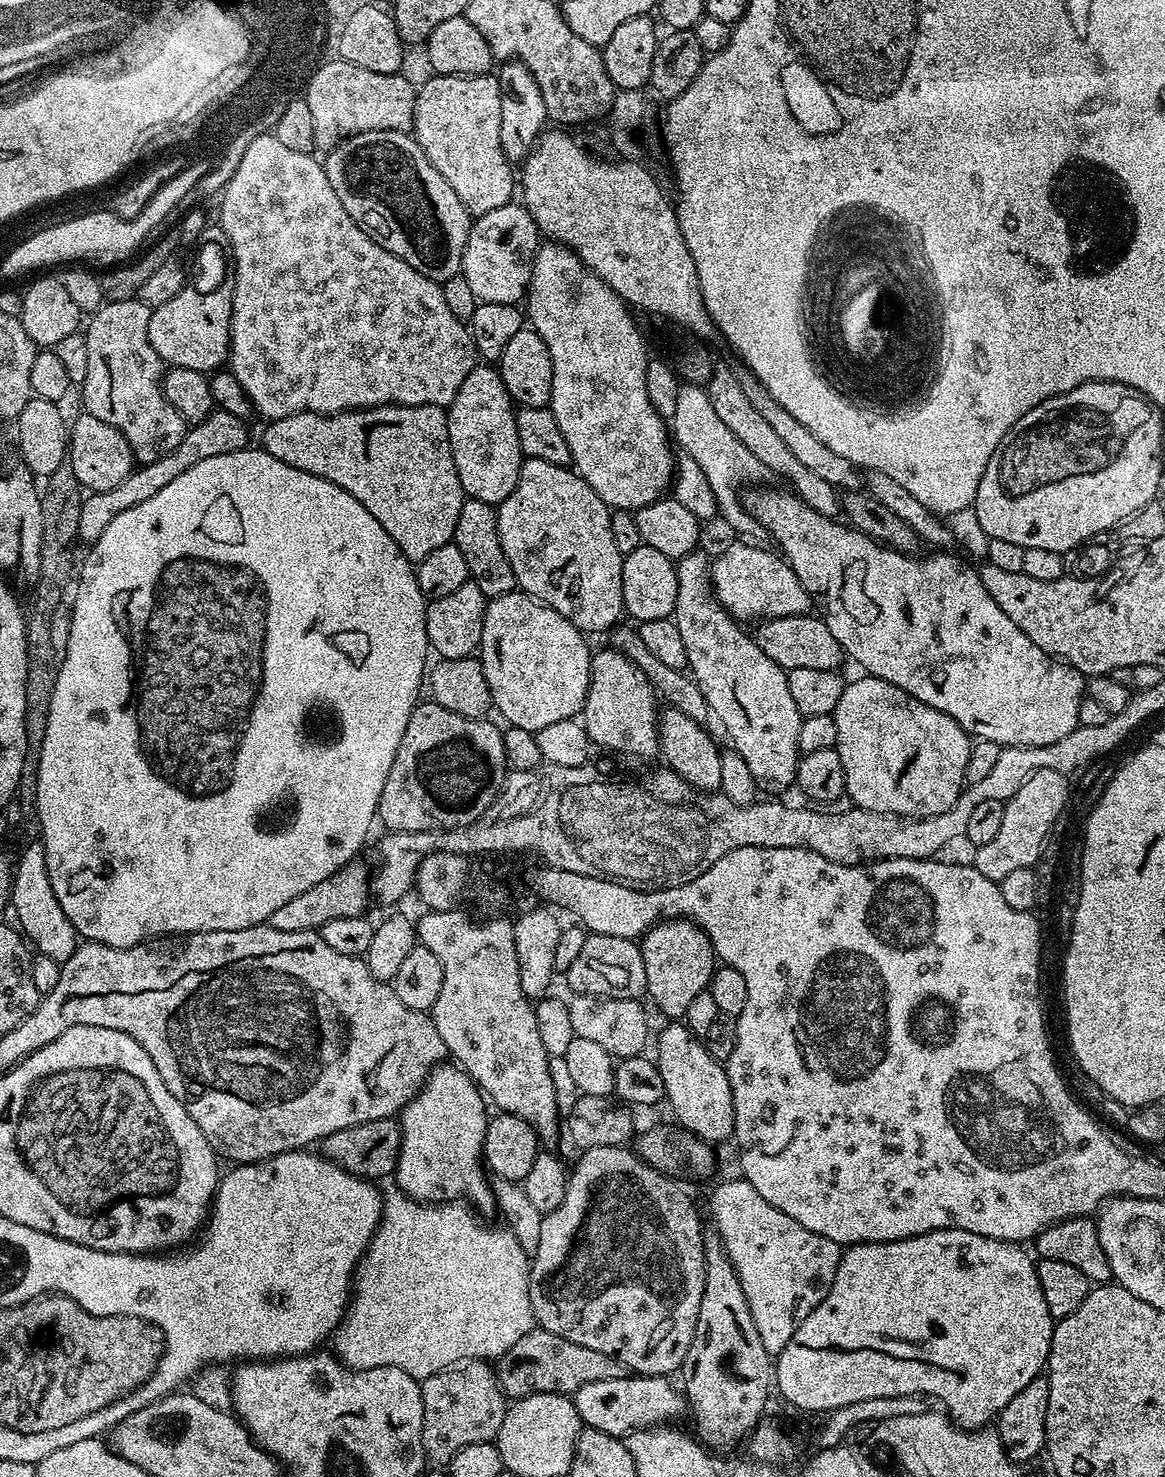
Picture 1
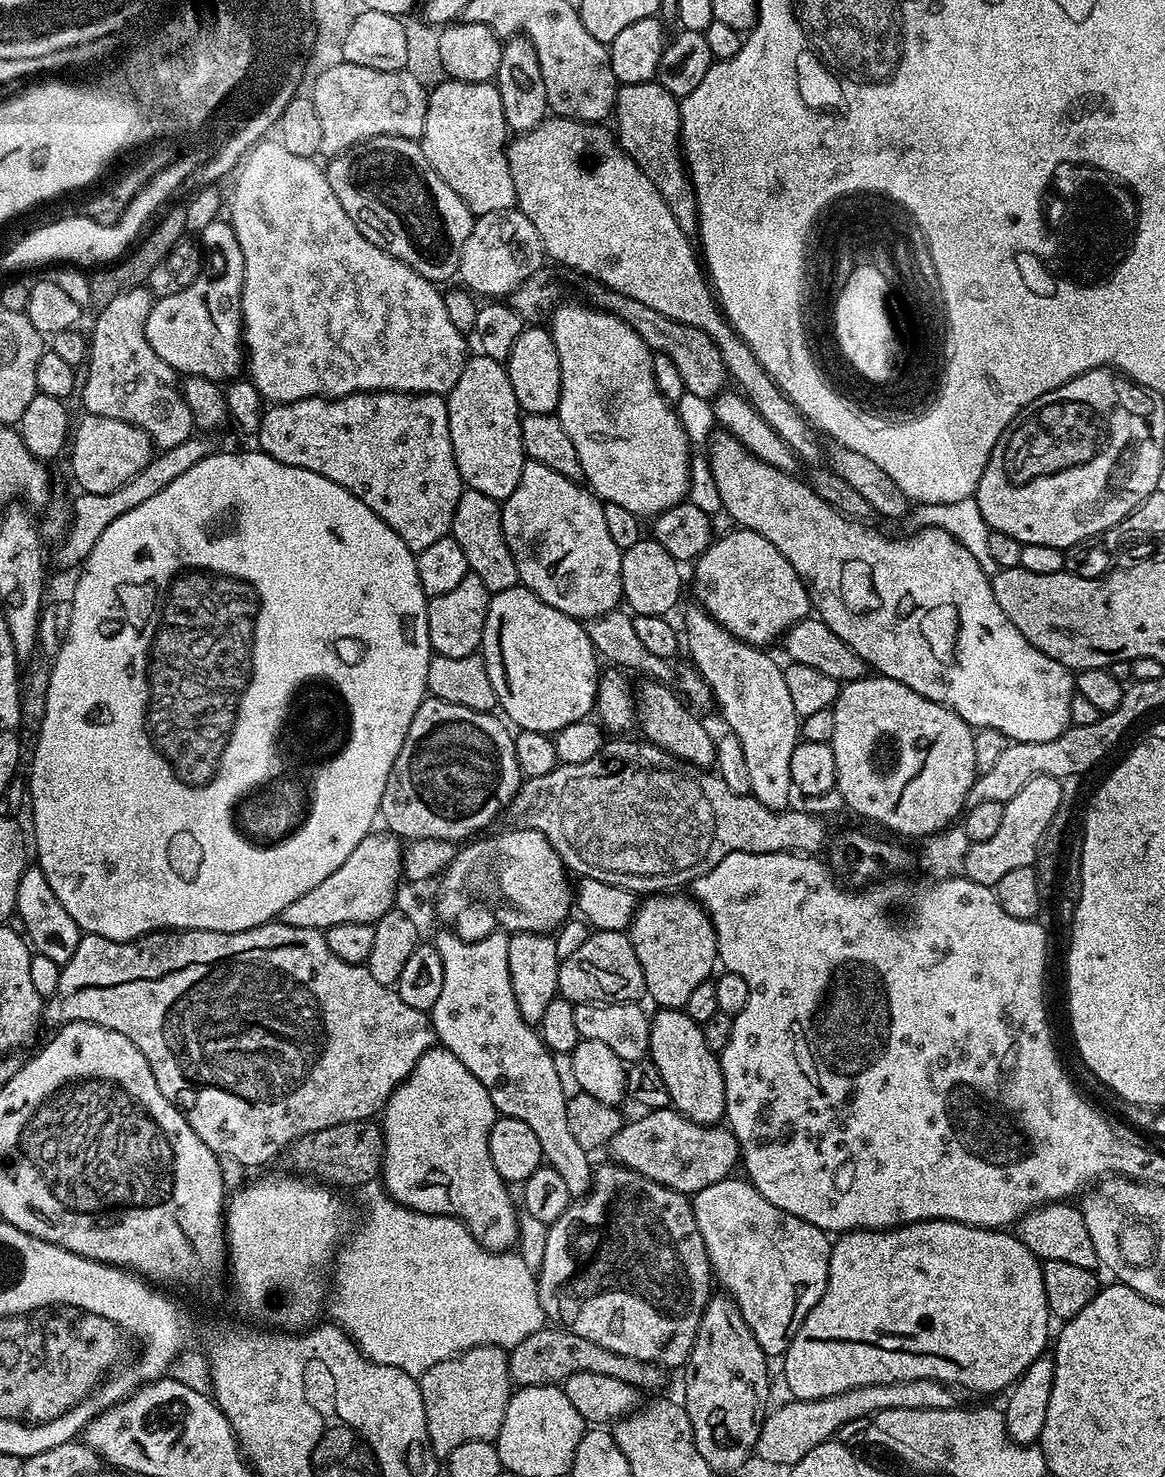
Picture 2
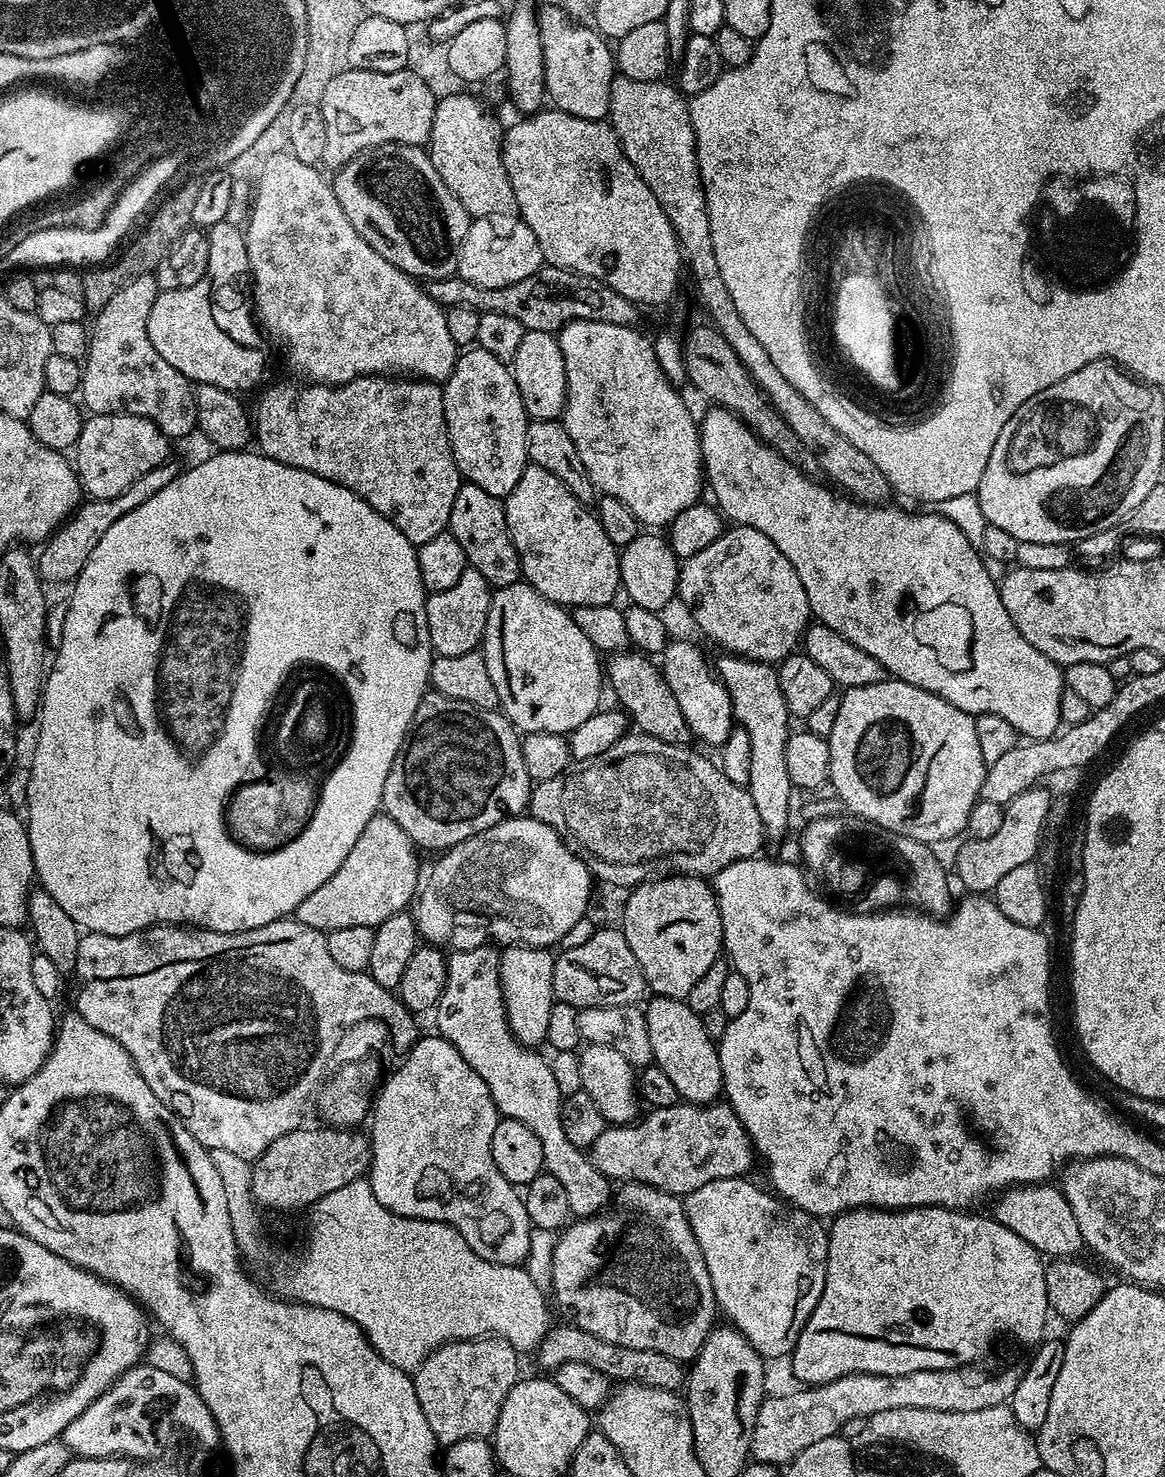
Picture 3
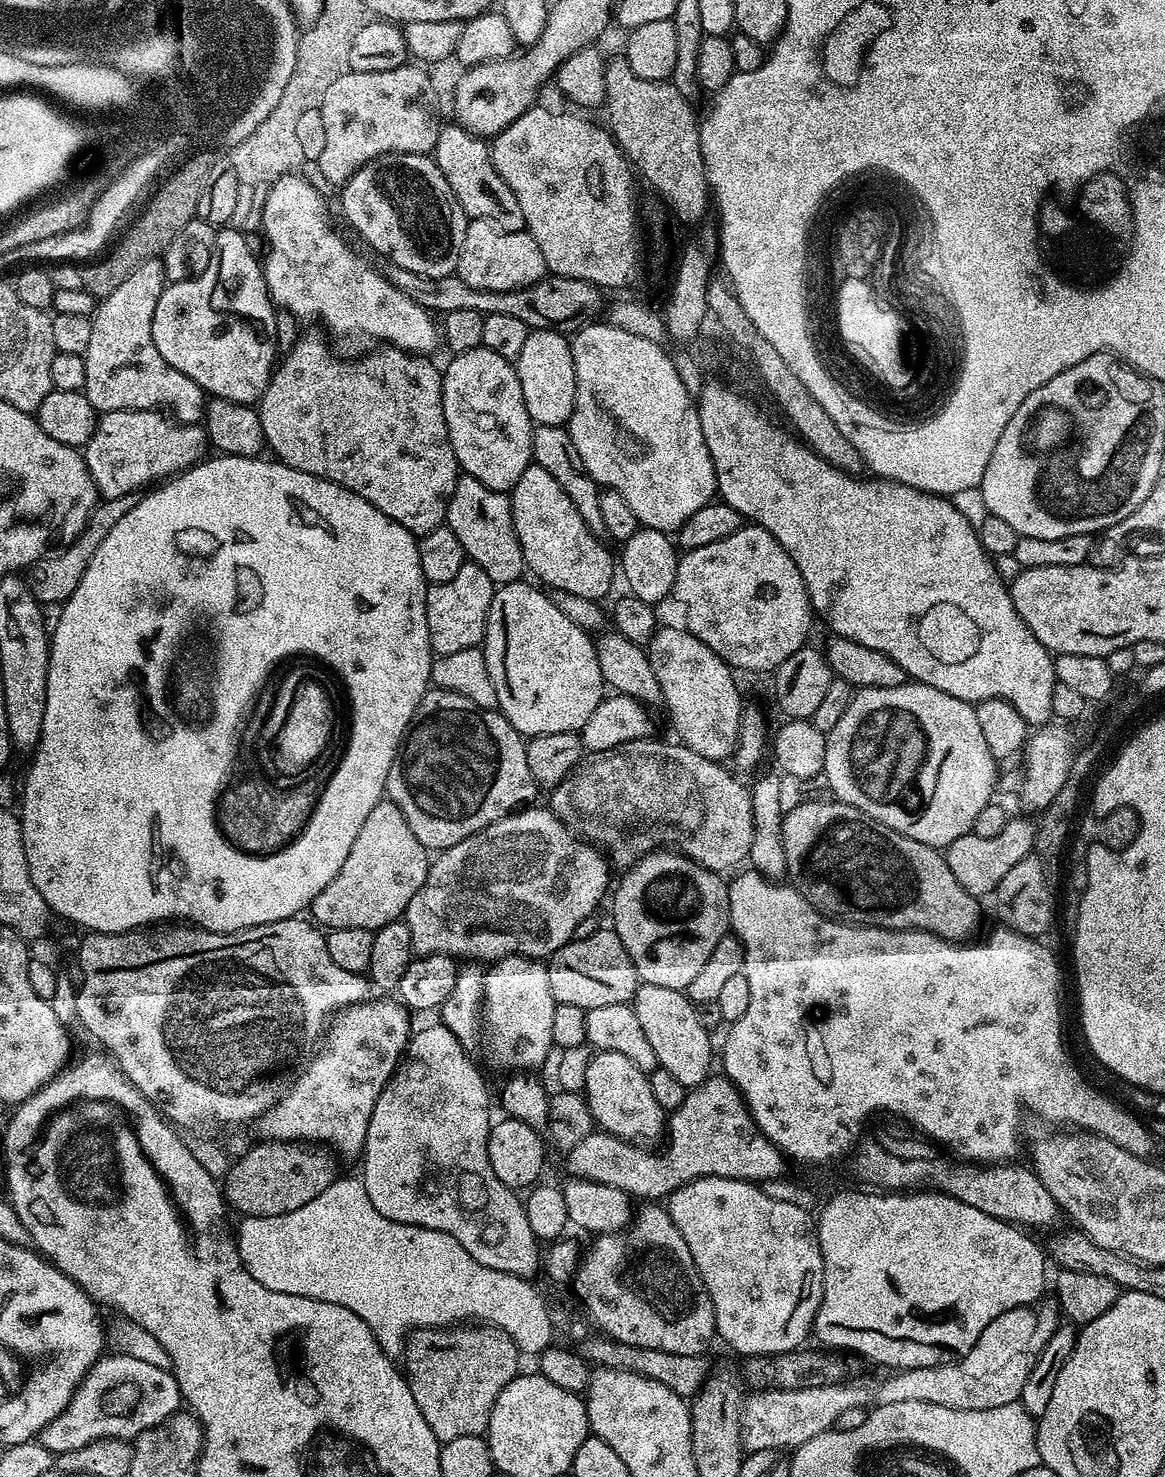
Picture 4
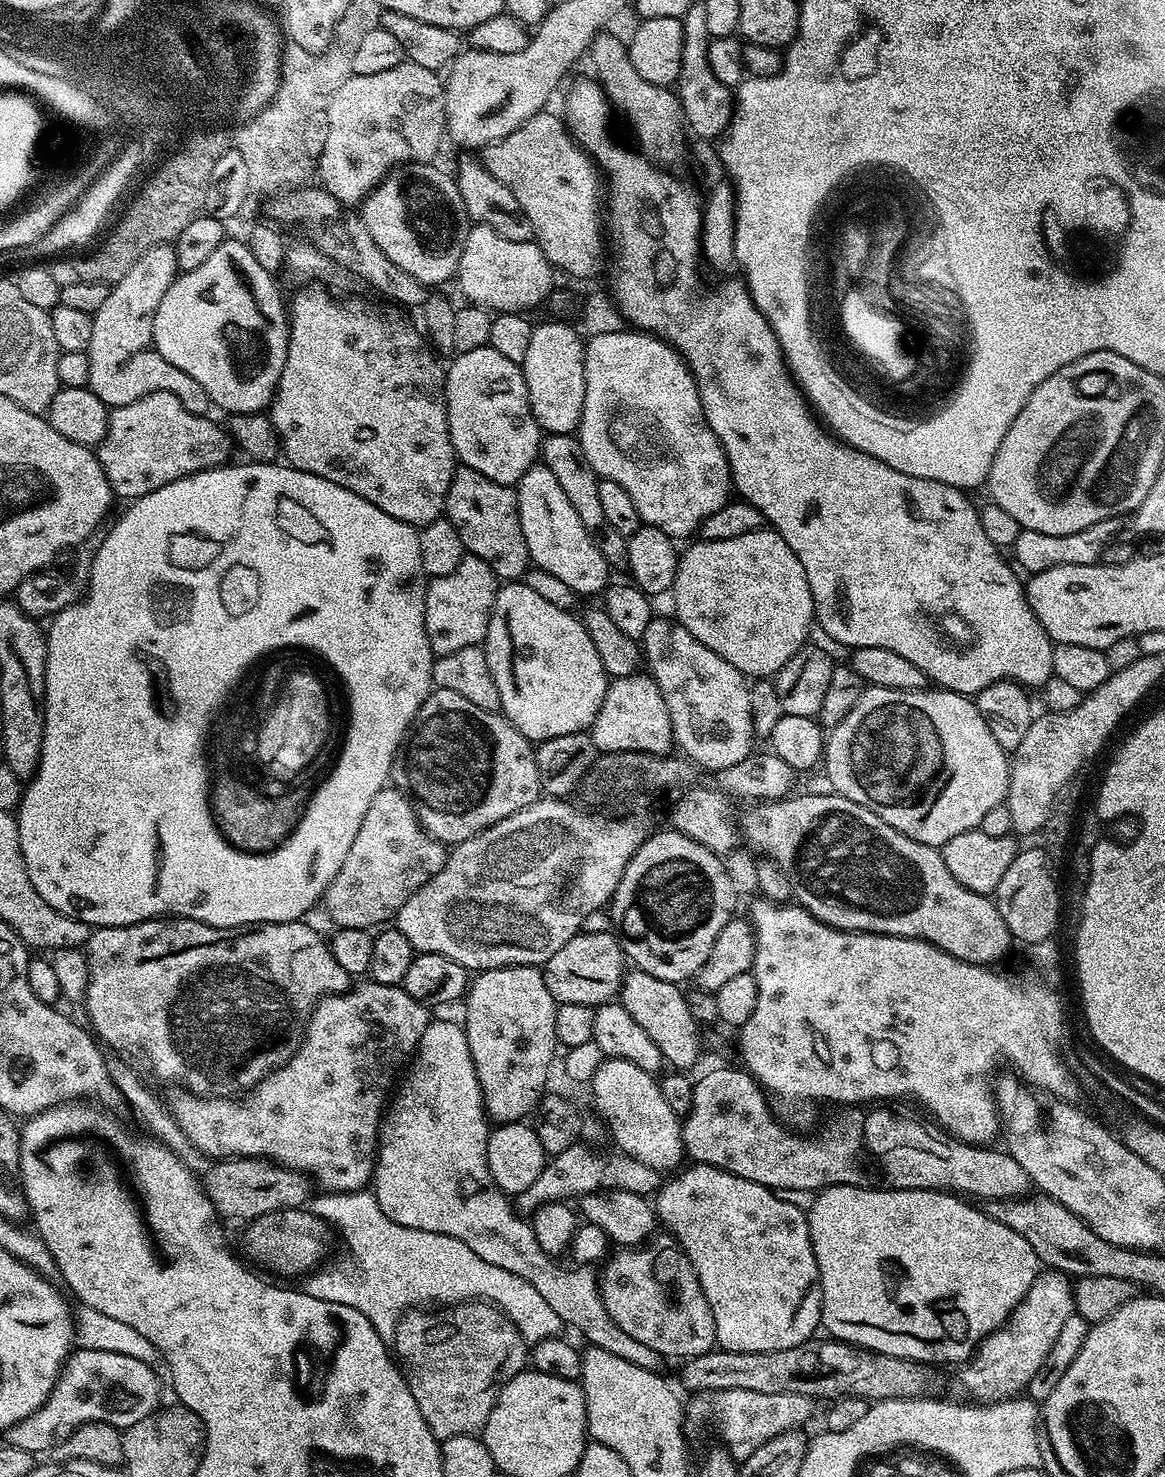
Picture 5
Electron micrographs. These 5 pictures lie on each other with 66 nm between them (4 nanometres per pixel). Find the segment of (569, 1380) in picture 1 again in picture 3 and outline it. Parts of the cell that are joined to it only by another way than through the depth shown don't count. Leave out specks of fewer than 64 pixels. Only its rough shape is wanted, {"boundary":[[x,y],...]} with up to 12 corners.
{"boundary":[[549,1327],[534,1349],[548,1370],[582,1362],[612,1382],[674,1393],[681,1361],[581,1328]]}

